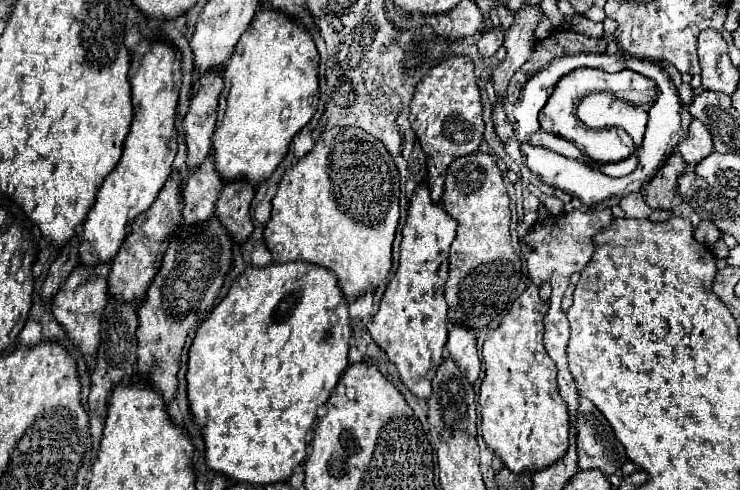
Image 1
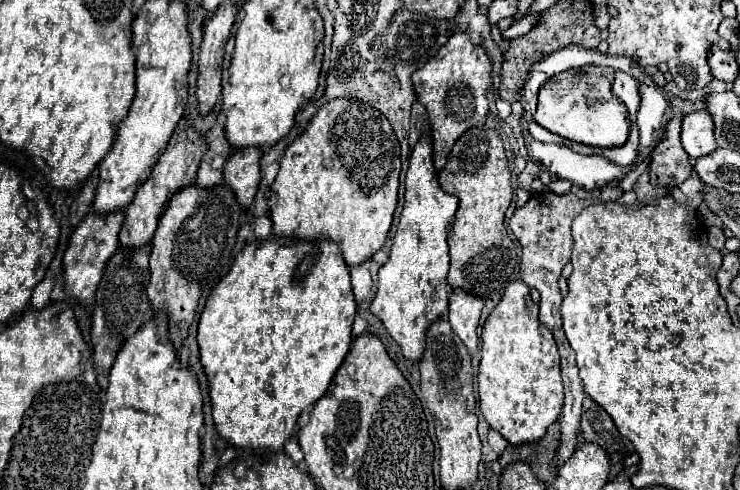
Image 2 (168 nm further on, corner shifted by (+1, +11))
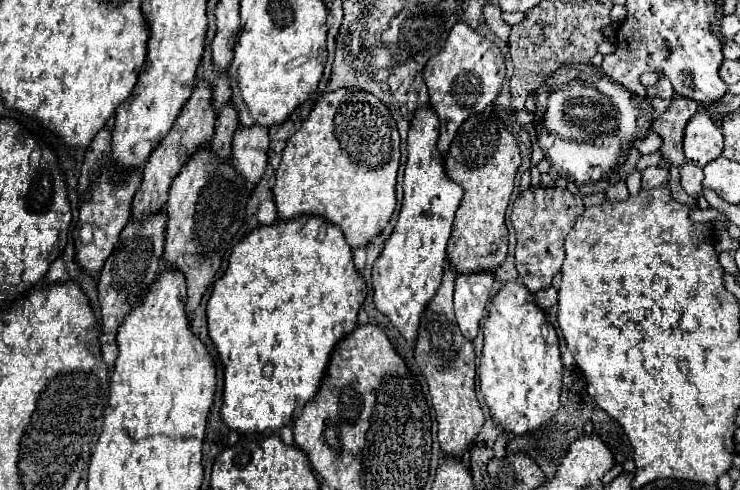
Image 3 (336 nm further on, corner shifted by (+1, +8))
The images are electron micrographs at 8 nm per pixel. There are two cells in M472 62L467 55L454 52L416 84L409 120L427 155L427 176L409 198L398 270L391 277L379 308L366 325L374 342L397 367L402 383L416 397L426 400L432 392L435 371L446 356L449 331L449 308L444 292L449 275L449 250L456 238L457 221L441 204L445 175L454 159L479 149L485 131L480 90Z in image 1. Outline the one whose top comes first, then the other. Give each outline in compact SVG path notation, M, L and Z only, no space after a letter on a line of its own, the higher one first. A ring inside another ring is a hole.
M452 55L432 68L416 84L410 106L410 124L415 137L427 155L425 182L434 202L441 202L444 194L445 175L450 163L458 157L475 153L483 141L485 123L477 83L475 64L467 55Z
M427 182L420 183L409 198L407 216L402 229L400 265L366 327L374 342L397 367L402 383L416 397L428 400L435 371L446 356L449 308L444 292L449 275L449 250L456 238L457 221L446 213L441 202L432 200Z

